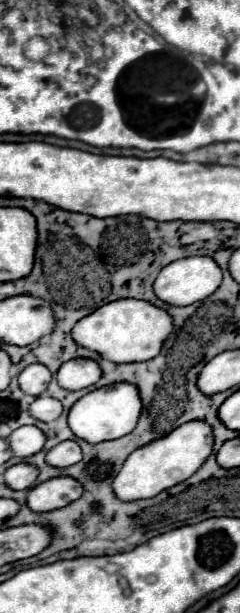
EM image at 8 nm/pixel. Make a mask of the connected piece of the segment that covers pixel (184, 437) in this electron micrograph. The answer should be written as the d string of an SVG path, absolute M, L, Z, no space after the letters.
M192 421L184 423L164 439L150 443L148 447L136 449L122 465L118 475L112 481L112 491L120 501L138 501L150 499L182 481L186 481L192 473L196 473L204 459L212 453L212 429L206 423Z

